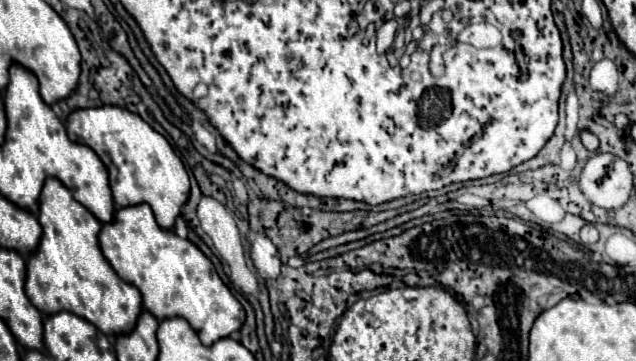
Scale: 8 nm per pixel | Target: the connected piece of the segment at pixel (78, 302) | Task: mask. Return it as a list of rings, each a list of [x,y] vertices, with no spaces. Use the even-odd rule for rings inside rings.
[[[47,177],[41,189],[37,219],[43,235],[37,249],[27,257],[25,277],[25,293],[31,303],[45,315],[71,311],[91,321],[105,335],[131,331],[137,315],[143,311],[141,293],[123,281],[103,257],[97,241],[101,221],[75,201],[69,189],[55,177]]]

